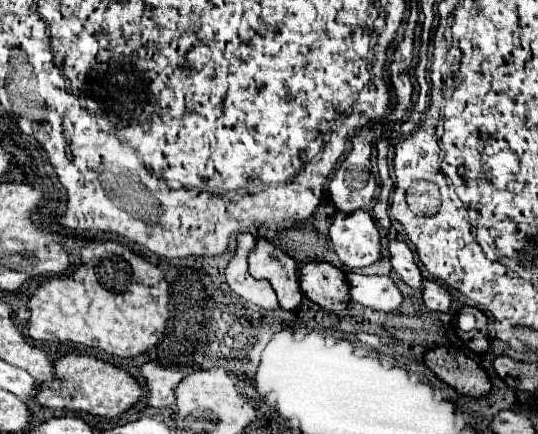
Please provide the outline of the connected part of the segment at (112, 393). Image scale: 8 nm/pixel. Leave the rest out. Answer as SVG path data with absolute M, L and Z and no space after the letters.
M65 354L53 364L55 364L53 382L41 382L37 386L35 402L43 408L69 408L69 410L83 410L87 414L101 418L115 418L117 414L131 408L143 392L133 376L95 356Z

